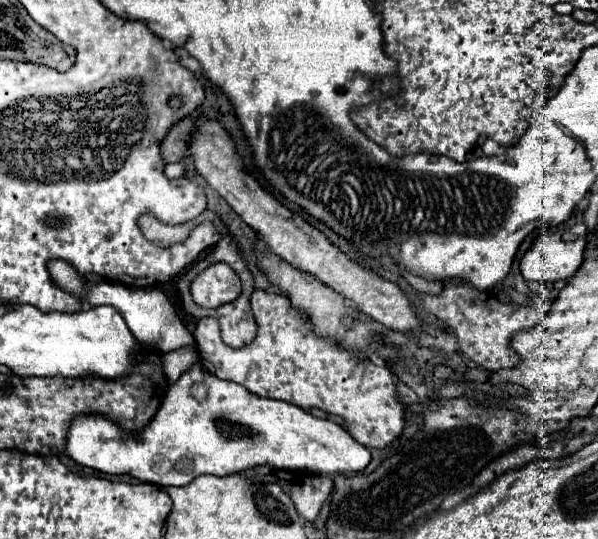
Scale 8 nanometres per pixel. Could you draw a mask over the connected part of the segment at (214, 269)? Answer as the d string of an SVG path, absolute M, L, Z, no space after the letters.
M212 264L200 272L190 286L191 295L201 307L217 308L234 301L242 292L238 274L228 264Z

